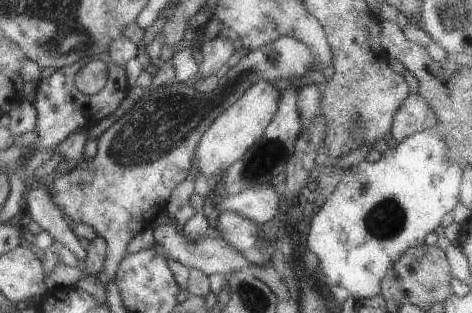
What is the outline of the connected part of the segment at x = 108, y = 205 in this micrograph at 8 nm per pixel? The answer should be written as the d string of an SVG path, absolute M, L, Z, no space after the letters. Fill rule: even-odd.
M287 35L239 59L219 79L217 89L209 95L203 95L193 85L189 87L185 83L149 91L149 95L143 95L129 113L101 133L93 159L79 161L75 169L51 181L45 191L51 195L53 205L61 209L65 219L71 225L85 223L93 227L97 237L107 243L107 261L103 263L103 271L97 275L97 281L103 287L113 281L117 265L127 253L127 243L137 233L149 229L155 217L165 211L171 191L187 177L203 133L225 109L229 109L229 105L233 105L257 81L297 81L307 77L309 71L311 77L319 77L321 73L315 69L315 59L309 47Z

